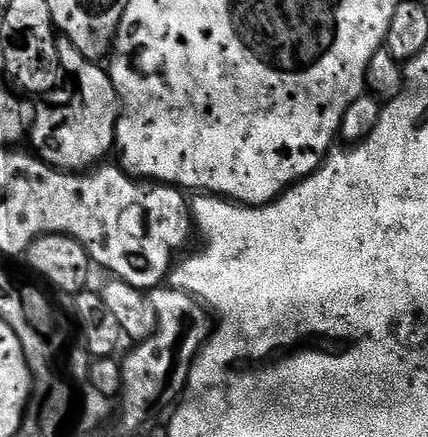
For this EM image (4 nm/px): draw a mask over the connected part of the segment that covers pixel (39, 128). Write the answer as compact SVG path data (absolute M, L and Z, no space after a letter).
M56 38L59 66L62 74L71 78L75 86L75 96L64 107L39 107L35 116L29 119L30 150L44 163L60 171L83 173L102 164L107 154L112 154L115 146L115 120L117 118L117 100L115 86L110 74L103 71L94 59L87 59L77 53L73 41Z

